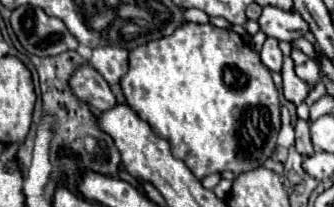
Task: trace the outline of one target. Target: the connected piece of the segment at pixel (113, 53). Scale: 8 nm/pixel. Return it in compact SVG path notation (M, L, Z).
M115 46L93 48L89 64L93 64L93 68L109 82L109 86L113 88L117 100L125 102L125 96L121 96L119 80L125 74L125 68L129 68L129 64L127 64L127 50L115 48Z

